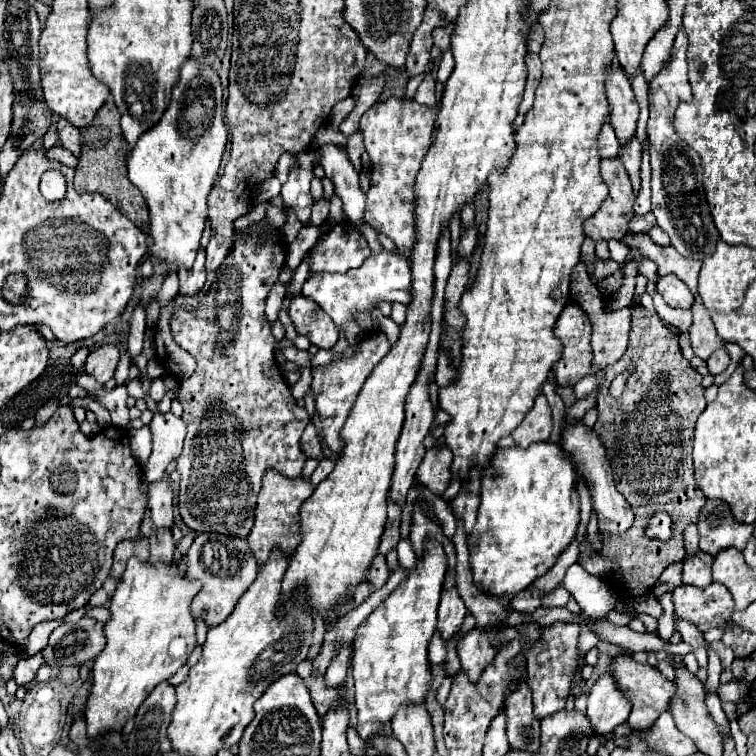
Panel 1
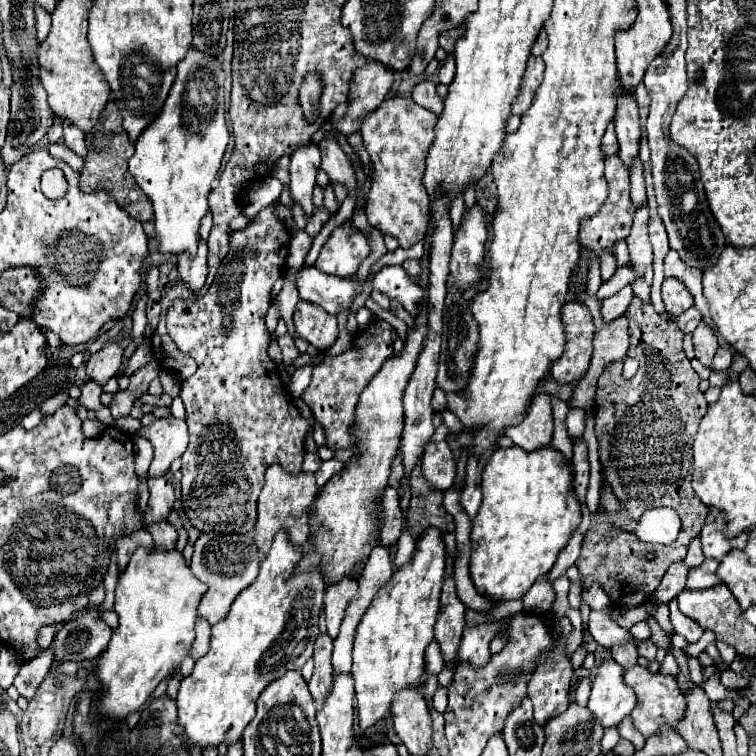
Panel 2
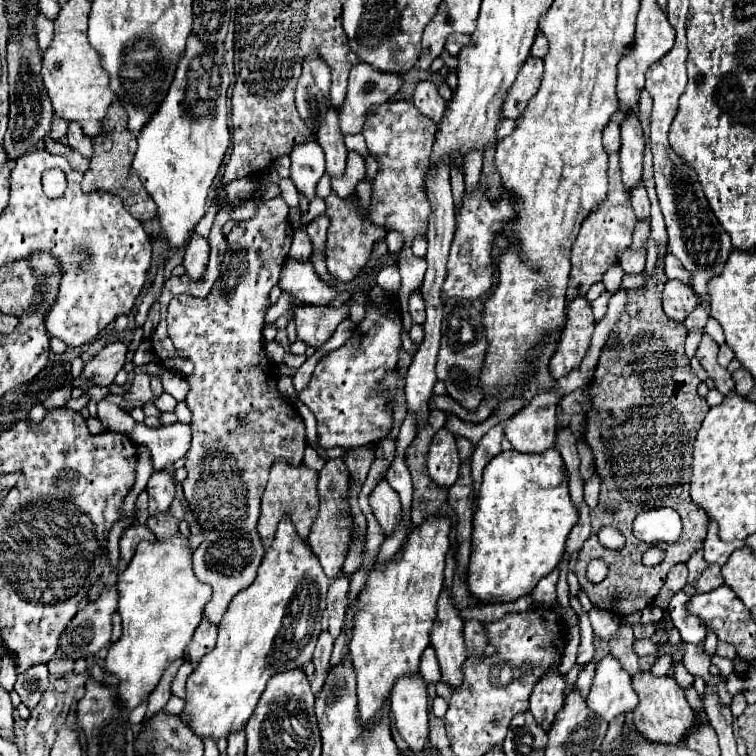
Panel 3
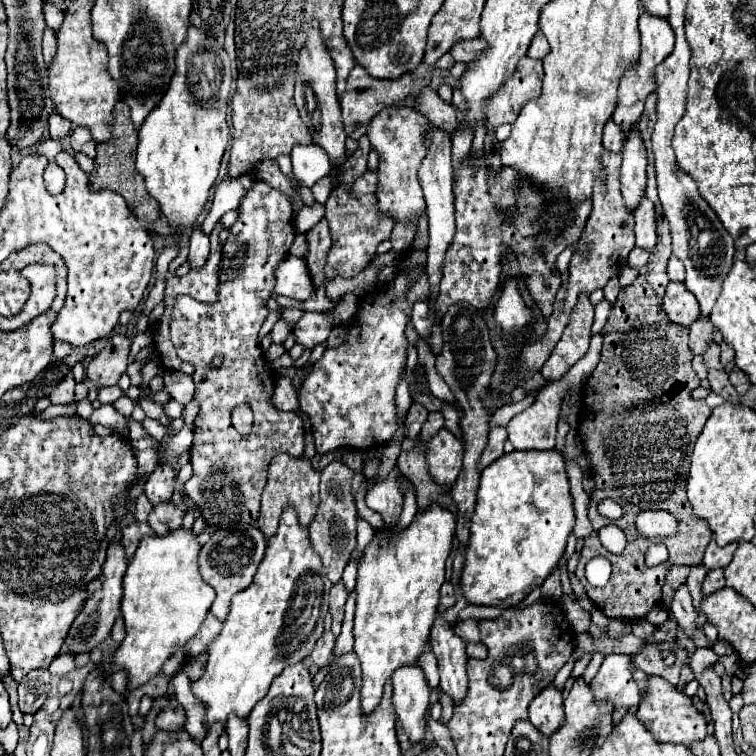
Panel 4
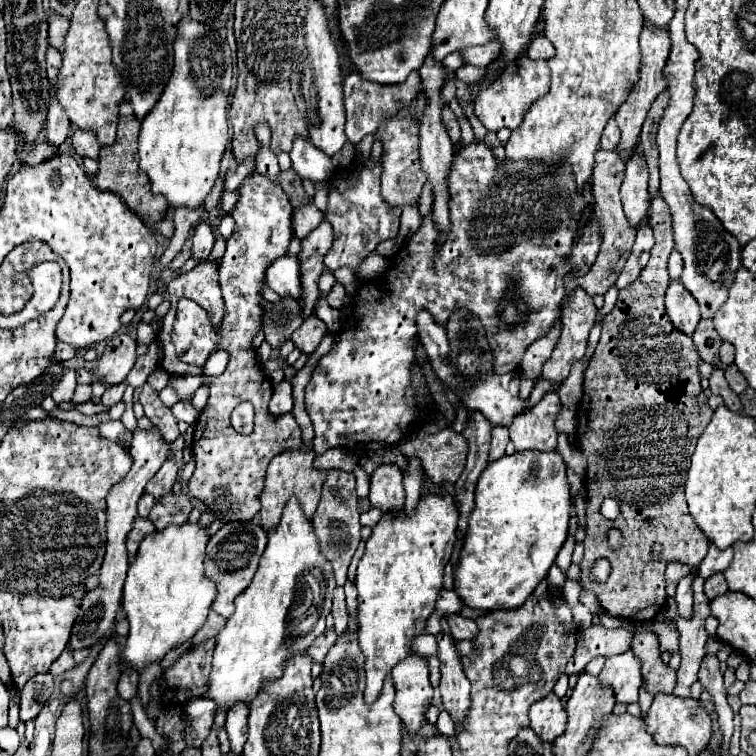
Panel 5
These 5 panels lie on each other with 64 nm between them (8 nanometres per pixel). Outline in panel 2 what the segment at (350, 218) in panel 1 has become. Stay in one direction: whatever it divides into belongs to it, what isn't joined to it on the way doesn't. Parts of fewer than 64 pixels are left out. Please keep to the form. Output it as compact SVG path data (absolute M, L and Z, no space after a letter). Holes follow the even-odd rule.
M328 136L318 146L320 146L320 152L322 152L322 170L328 174L328 178L332 182L342 184L348 194L356 192L358 180L356 180L354 168L350 164L348 156L344 154L344 150L338 146L338 142Z

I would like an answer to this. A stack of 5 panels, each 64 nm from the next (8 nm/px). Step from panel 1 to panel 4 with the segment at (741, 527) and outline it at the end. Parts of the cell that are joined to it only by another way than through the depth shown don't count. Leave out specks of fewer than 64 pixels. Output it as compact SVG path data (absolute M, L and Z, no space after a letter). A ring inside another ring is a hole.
M712 538L710 544L708 544L708 548L706 548L706 552L704 552L704 560L702 560L702 562L704 562L704 566L706 566L708 570L724 568L724 566L728 566L728 562L732 560L732 554L734 554L736 548L738 548L736 542L728 544L728 546L718 546L716 540Z

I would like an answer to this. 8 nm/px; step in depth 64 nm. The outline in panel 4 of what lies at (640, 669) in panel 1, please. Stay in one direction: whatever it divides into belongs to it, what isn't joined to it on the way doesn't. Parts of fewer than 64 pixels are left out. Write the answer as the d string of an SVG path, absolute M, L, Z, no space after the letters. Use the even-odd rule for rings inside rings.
M646 676L646 694L638 704L636 718L648 728L656 742L690 746L692 742L702 740L706 736L706 720L696 712L692 700L662 676Z

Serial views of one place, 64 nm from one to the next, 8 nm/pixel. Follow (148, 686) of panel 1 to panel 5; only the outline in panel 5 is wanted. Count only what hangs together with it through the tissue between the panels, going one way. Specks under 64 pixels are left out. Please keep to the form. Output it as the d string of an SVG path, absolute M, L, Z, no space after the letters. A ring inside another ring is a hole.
M190 522L180 526L168 526L162 532L148 534L142 540L136 560L128 568L128 578L122 596L122 608L126 612L130 632L120 656L122 662L128 662L136 672L142 672L154 662L160 662L166 656L166 652L170 652L176 644L190 640L198 632L198 628L206 622L210 606L216 598L216 586L204 576L204 566L202 566L206 542L208 542L206 530Z

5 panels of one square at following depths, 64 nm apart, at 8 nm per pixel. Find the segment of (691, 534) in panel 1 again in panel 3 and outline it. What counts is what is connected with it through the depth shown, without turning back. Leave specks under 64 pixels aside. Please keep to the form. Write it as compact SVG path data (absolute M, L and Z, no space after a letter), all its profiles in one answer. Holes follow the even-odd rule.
M696 550L696 552L692 552L692 556L688 558L686 566L688 566L688 570L690 570L688 582L692 584L692 582L696 580L696 574L700 574L700 570L704 570L704 566L708 566L708 564L706 564L706 560L704 560L704 556L702 556L702 550Z

